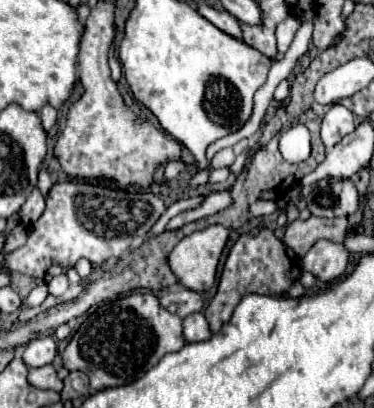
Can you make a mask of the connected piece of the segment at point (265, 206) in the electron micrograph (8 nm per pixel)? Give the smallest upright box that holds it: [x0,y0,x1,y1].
[250,200,278,216]

